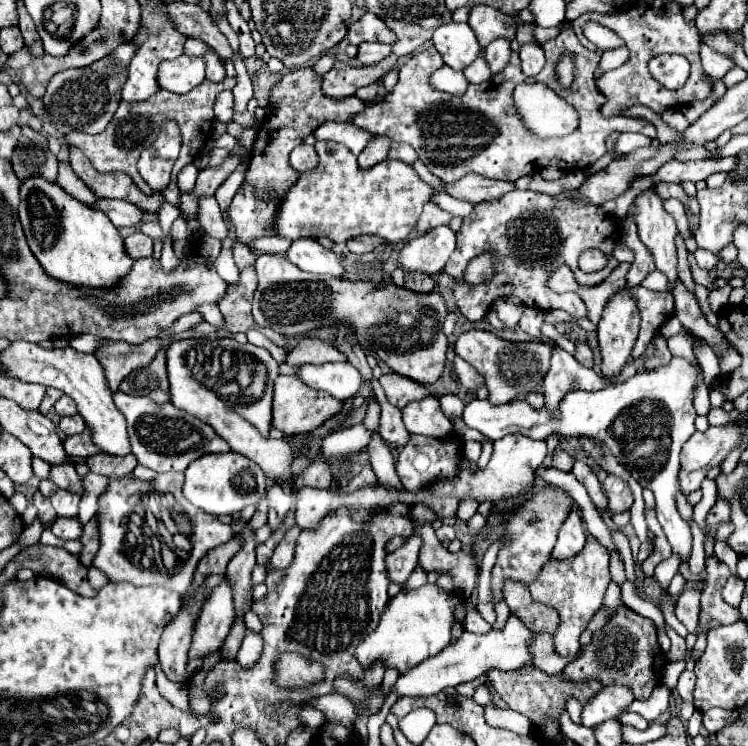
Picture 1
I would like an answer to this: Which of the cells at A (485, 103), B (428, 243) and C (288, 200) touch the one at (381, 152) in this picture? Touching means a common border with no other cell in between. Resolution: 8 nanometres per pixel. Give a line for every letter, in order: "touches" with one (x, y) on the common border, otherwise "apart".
A: touches (384, 134)
B: apart
C: touches (368, 166)

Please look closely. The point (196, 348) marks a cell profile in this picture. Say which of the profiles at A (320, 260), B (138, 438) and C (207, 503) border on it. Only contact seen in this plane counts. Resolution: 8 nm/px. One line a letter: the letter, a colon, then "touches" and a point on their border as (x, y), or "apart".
A: apart
B: touches (203, 422)
C: touches (252, 461)

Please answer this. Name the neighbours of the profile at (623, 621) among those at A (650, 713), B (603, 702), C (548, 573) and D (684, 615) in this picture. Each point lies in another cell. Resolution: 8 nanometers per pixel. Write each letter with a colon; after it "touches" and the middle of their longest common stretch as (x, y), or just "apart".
A: touches (649, 695)
B: touches (623, 686)
C: touches (604, 593)
D: apart

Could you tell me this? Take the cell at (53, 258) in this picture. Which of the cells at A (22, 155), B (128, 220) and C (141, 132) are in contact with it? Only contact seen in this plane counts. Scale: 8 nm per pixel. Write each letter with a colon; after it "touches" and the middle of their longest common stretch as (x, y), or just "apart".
A: touches (41, 176)
B: touches (105, 214)
C: apart

